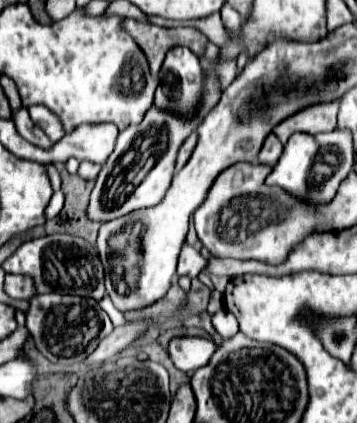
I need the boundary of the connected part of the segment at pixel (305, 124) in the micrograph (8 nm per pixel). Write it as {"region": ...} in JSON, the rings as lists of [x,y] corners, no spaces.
{"region":[[[337,99],[319,105],[309,105],[307,109],[301,109],[291,117],[287,117],[287,121],[281,121],[273,129],[273,133],[281,139],[281,143],[287,143],[289,135],[295,131],[303,131],[311,135],[331,131],[337,127],[337,107],[339,107]]]}

